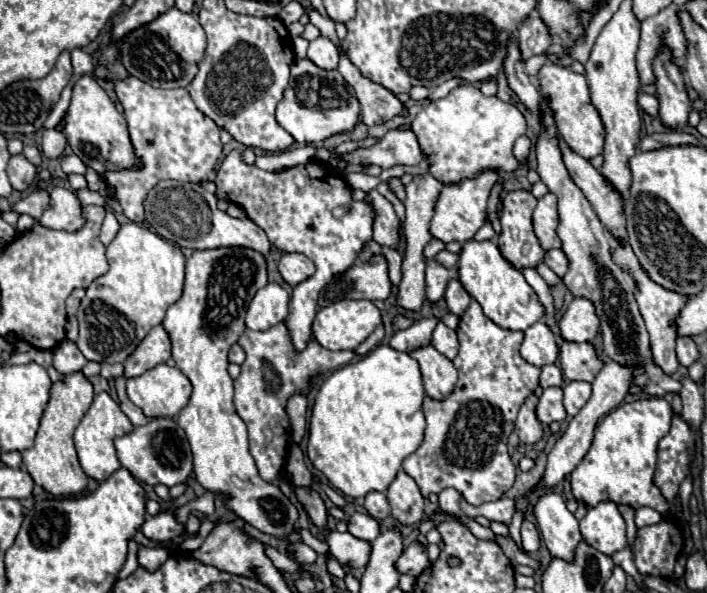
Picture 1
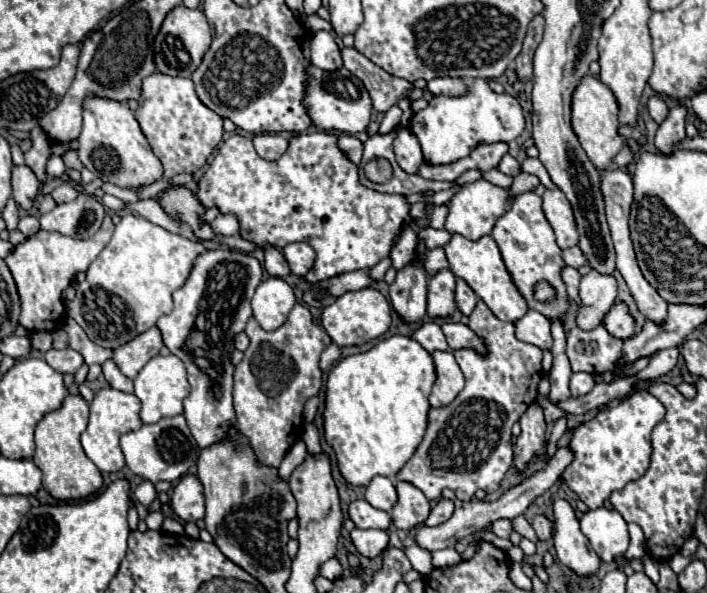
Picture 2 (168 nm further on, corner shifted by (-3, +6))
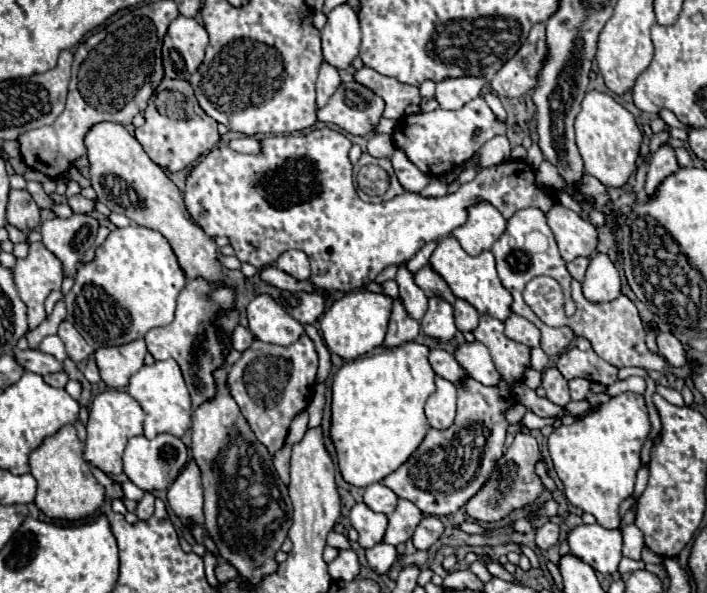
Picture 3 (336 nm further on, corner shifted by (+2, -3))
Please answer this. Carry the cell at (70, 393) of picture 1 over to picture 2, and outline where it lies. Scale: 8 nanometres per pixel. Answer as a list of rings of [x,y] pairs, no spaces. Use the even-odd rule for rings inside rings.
[[[67,396],[63,406],[43,416],[35,428],[35,454],[33,462],[43,472],[43,488],[55,500],[79,500],[95,494],[103,486],[99,468],[85,456],[79,436],[87,428],[89,404],[83,396]]]

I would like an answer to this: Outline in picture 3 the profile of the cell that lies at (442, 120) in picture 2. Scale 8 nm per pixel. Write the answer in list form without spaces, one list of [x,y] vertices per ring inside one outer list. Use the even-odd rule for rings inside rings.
[[[482,97],[472,99],[458,111],[434,109],[430,113],[406,115],[394,131],[394,143],[398,149],[406,151],[408,159],[428,177],[442,177],[470,159],[488,139],[496,135],[506,135],[506,123],[500,121]]]

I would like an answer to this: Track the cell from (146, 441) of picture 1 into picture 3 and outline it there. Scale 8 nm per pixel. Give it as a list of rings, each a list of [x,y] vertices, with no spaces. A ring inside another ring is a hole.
[[[170,433],[156,435],[154,439],[146,439],[144,435],[132,437],[128,441],[128,445],[126,445],[126,451],[124,451],[124,457],[122,459],[124,459],[124,473],[142,491],[168,489],[170,483],[174,483],[174,479],[180,475],[180,471],[190,461],[188,459],[188,449],[182,443],[182,439],[178,439],[178,437],[170,435]]]

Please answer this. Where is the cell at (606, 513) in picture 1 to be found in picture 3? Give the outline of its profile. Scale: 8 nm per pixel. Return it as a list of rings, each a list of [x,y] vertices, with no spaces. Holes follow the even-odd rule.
[[[598,523],[578,525],[568,535],[570,551],[596,571],[612,575],[622,559],[622,531],[604,529]]]

